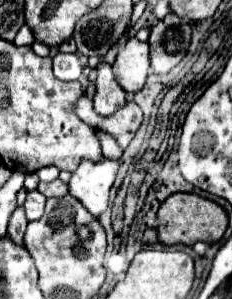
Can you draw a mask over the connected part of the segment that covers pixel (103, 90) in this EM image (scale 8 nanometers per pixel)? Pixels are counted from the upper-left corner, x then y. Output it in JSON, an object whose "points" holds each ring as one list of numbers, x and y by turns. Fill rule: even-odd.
{"points":[[103,58,97,64,97,92,93,96,95,102,95,112,101,116,111,116,113,112,121,110,127,104,127,92,117,84,111,64,105,62]]}

